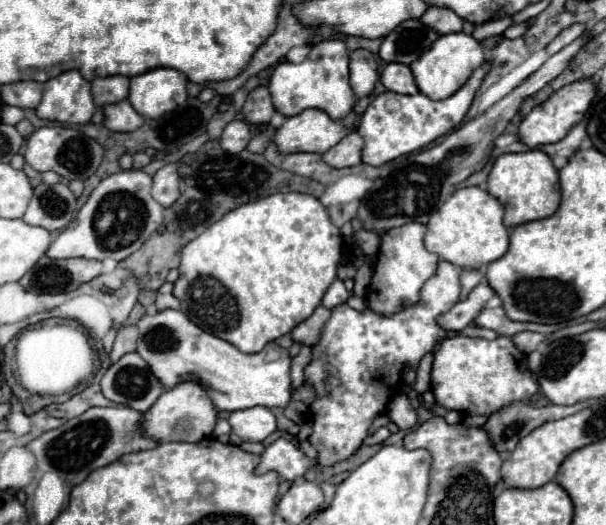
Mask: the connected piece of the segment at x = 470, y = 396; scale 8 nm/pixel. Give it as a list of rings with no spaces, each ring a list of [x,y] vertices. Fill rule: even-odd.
[[[463,335],[449,337],[433,357],[431,391],[435,401],[445,409],[465,411],[469,415],[491,415],[513,401],[527,401],[537,393],[525,353],[521,353],[509,337],[497,337],[493,341]]]

